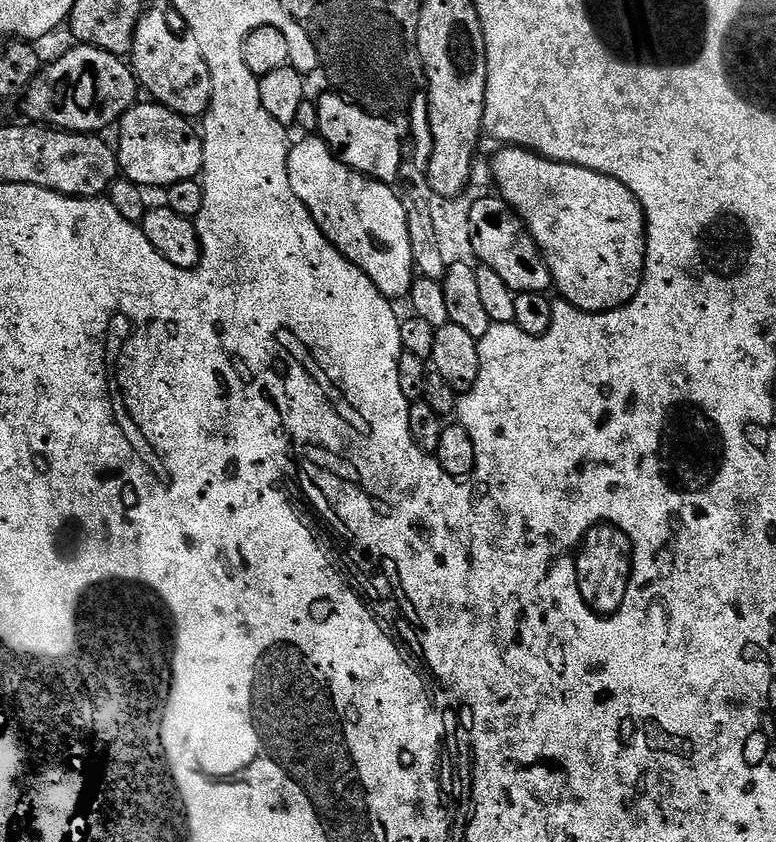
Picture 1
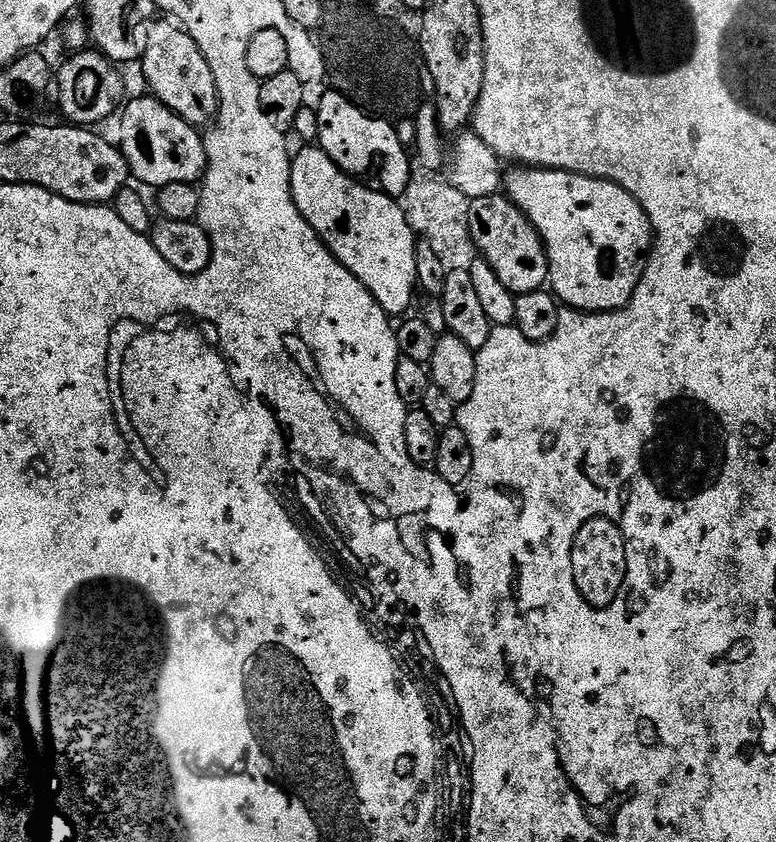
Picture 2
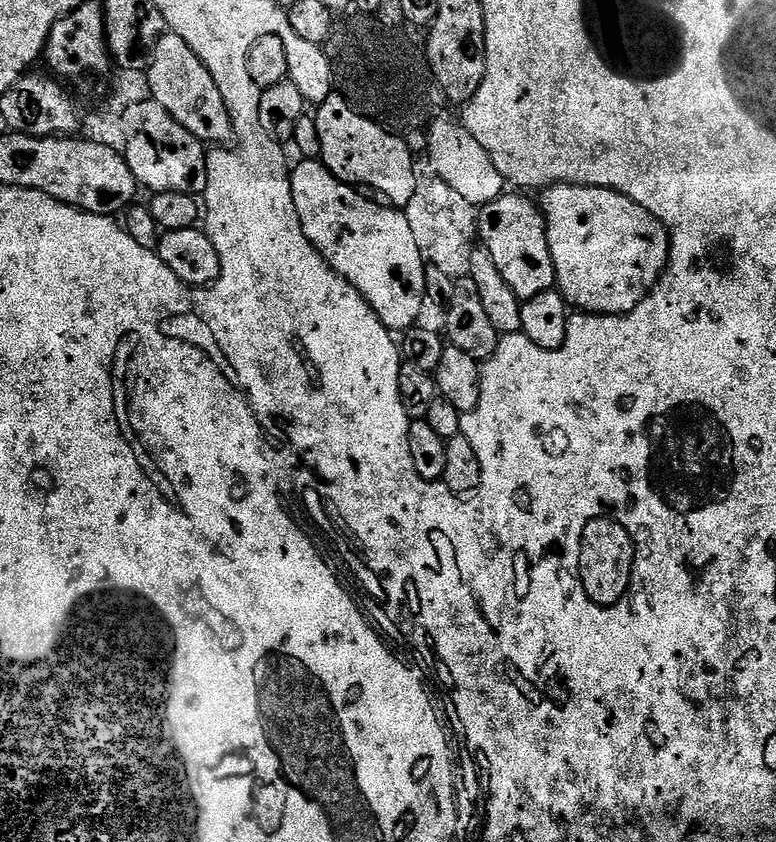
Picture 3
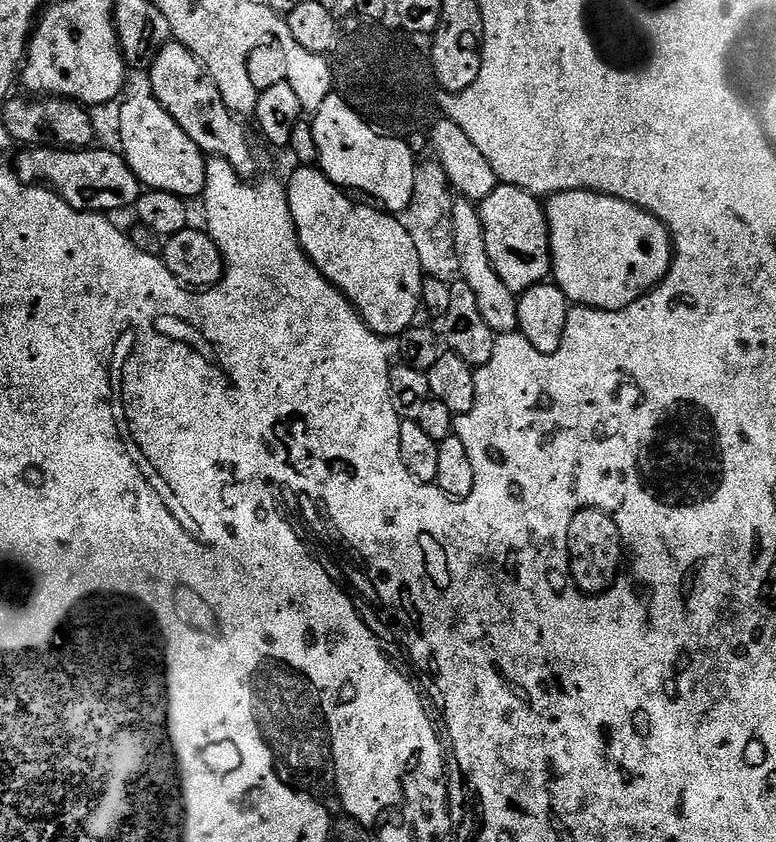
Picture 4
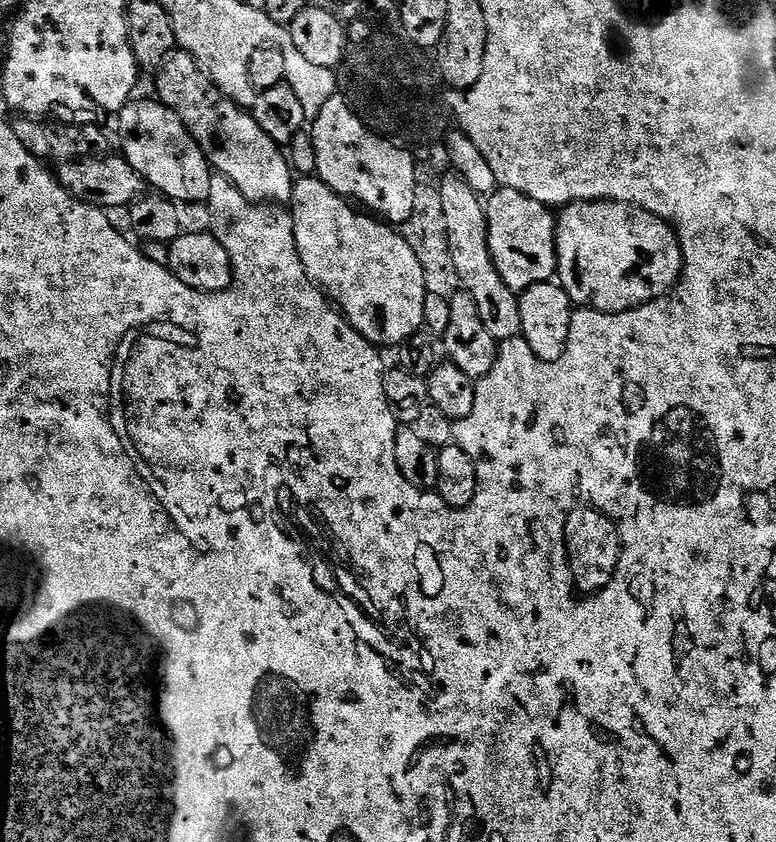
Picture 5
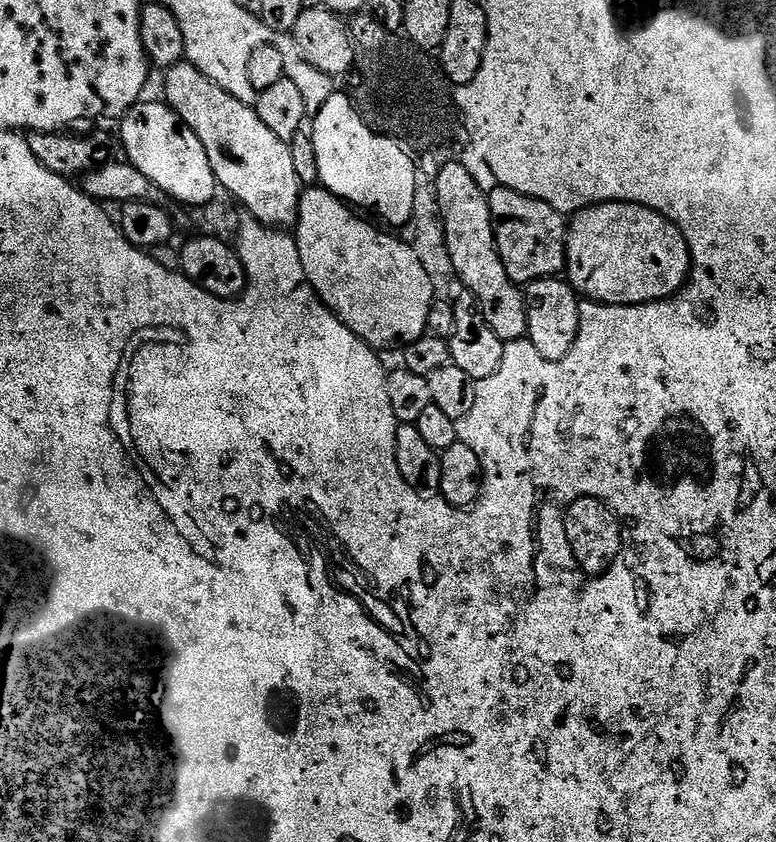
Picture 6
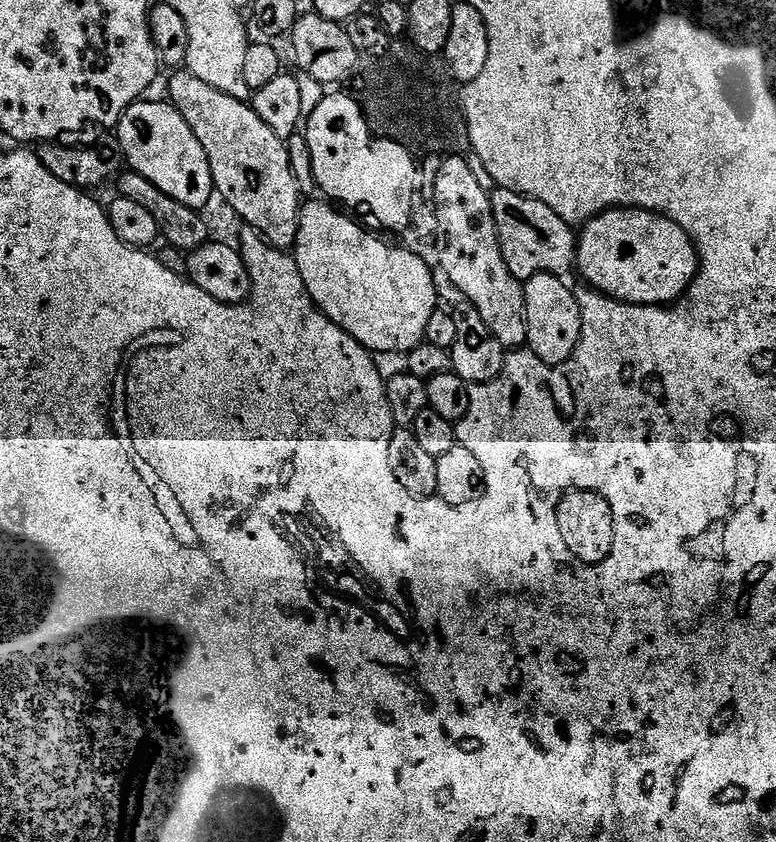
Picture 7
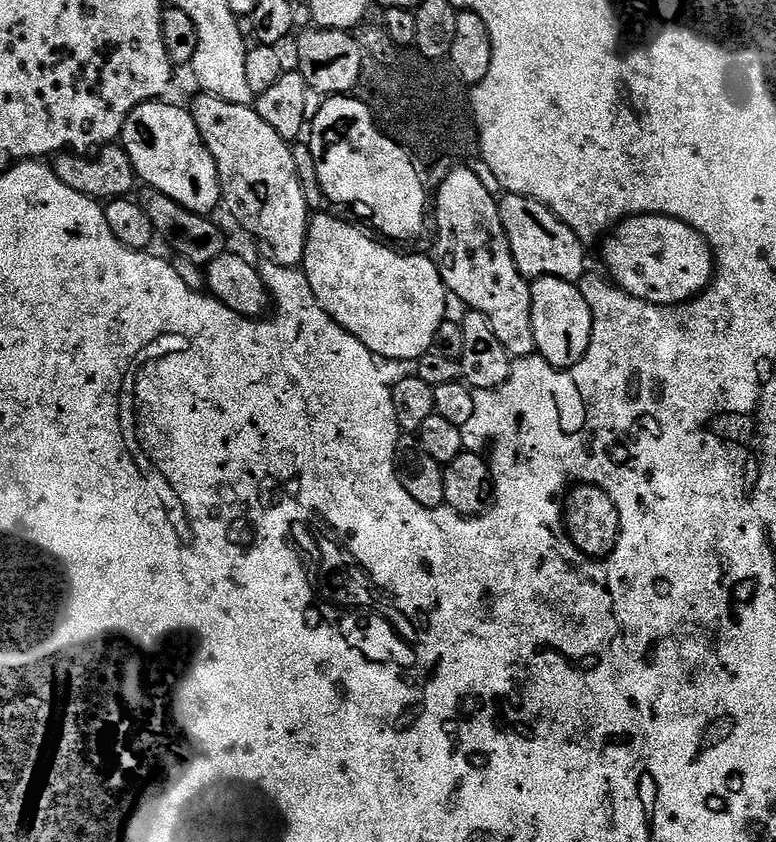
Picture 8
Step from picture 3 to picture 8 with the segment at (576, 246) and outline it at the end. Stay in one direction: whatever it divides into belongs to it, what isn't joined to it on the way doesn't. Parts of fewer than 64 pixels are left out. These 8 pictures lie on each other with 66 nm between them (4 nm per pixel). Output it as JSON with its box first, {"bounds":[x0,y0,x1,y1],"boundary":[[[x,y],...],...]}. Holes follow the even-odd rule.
{"bounds":[603,216,712,304],"boundary":[[[630,216],[607,233],[603,244],[607,275],[616,287],[647,304],[687,304],[712,282],[712,248],[698,230],[681,220],[669,216]]]}

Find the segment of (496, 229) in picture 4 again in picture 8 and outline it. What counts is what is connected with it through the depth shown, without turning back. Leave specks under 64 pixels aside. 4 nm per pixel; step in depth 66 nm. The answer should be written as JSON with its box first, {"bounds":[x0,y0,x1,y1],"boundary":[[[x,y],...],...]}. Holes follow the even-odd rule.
{"bounds":[498,194,586,282],"boundary":[[[504,194],[499,197],[498,203],[514,262],[525,280],[531,282],[543,276],[553,276],[578,282],[586,275],[584,241],[576,237],[574,230],[570,230],[566,222],[562,222],[546,206],[542,206],[540,199],[532,200],[523,194]]]}

